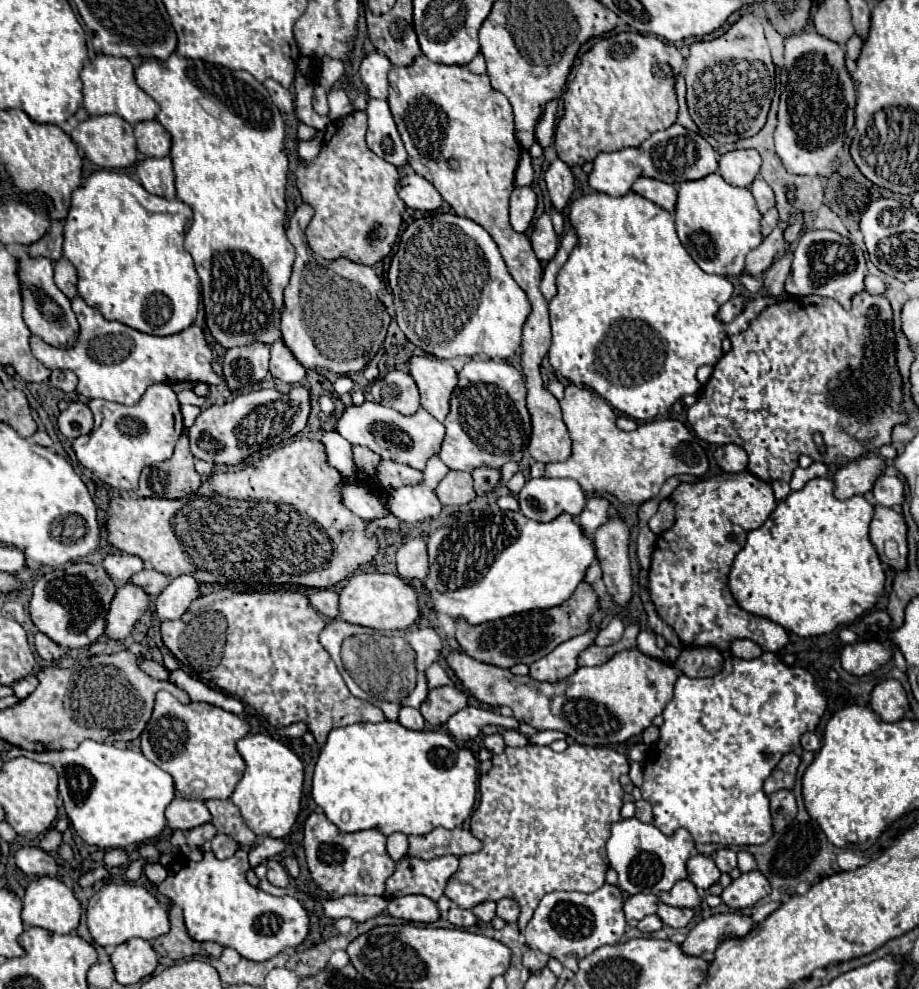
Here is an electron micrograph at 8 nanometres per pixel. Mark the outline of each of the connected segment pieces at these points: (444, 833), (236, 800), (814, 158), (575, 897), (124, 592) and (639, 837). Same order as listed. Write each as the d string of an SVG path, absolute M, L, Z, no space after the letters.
M435 828L423 836L409 836L409 856L421 860L433 860L445 854L463 856L473 854L483 848L483 842L471 834L467 828Z
M249 734L237 742L237 750L243 756L247 768L231 802L239 806L245 824L259 838L285 838L301 810L301 792L303 792L303 762L299 756L283 742L267 734Z
M805 30L803 36L785 40L785 64L781 68L779 124L775 130L775 150L783 166L793 174L829 176L829 162L843 148L847 132L853 128L855 84L845 68L839 44Z
M603 884L599 890L591 892L591 894L583 894L583 892L549 892L541 898L531 922L527 924L527 928L523 930L523 936L529 944L529 948L537 948L541 952L545 952L551 958L557 958L565 968L569 968L571 972L577 970L577 962L585 956L589 956L593 950L605 946L605 944L617 944L625 932L625 916L623 916L623 892L617 886L611 884Z
M125 584L117 590L107 614L107 634L115 640L129 636L135 622L149 608L149 594L137 584Z
M637 818L621 820L611 826L611 836L607 840L607 856L611 868L619 874L619 888L627 894L659 894L671 890L677 880L687 878L685 862L695 852L695 842L685 828L675 830L671 836L663 834L657 826L645 824Z

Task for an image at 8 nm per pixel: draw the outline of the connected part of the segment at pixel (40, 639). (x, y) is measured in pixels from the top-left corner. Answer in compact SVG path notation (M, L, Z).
M37 632L37 634L35 634L35 648L37 648L37 652L39 652L39 656L41 656L43 660L51 660L51 662L59 660L59 658L67 652L67 648L59 646L57 642L53 642L53 640L51 640L47 634L43 634L43 632Z

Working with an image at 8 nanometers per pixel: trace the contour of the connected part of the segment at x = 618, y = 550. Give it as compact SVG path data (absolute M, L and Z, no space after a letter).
M609 518L593 536L597 560L603 568L603 582L617 606L627 606L631 600L631 570L627 558L629 528L621 518Z

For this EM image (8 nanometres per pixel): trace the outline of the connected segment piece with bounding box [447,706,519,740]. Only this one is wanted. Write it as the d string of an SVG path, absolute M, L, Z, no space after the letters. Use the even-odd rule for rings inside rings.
M467 706L467 708L459 710L459 712L455 712L447 720L449 732L459 740L475 738L485 724L503 726L503 728L509 728L509 730L519 730L519 720L517 718L505 718L505 716L497 714L497 712L475 708L475 706Z

